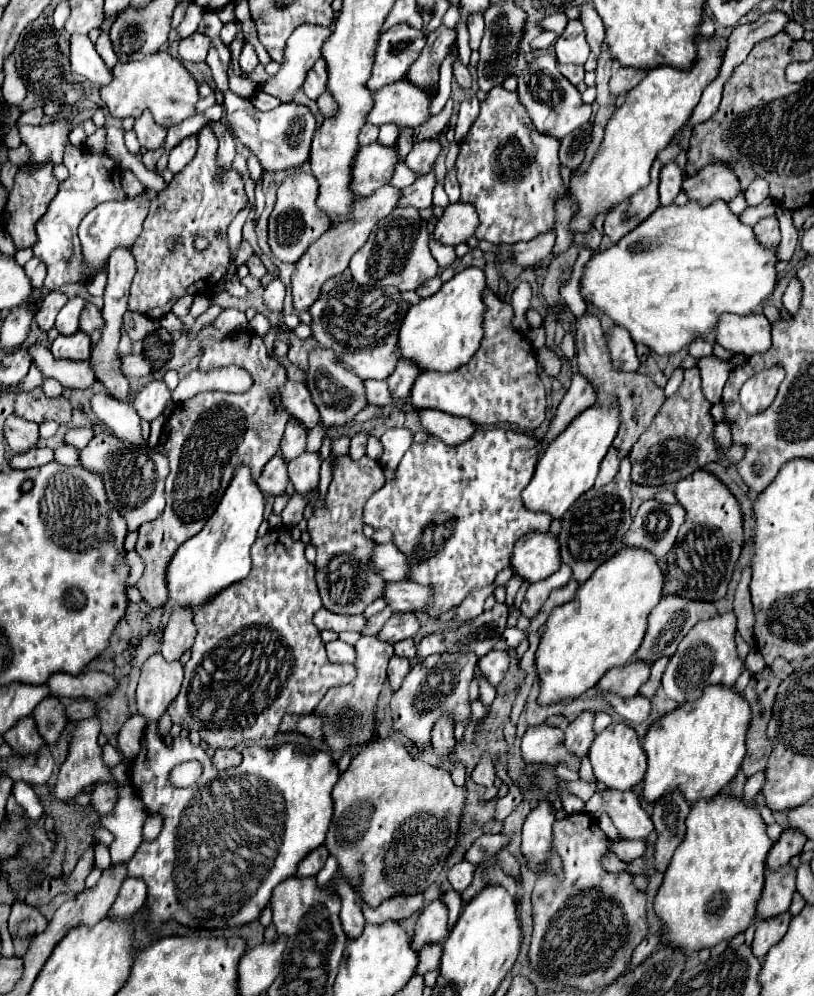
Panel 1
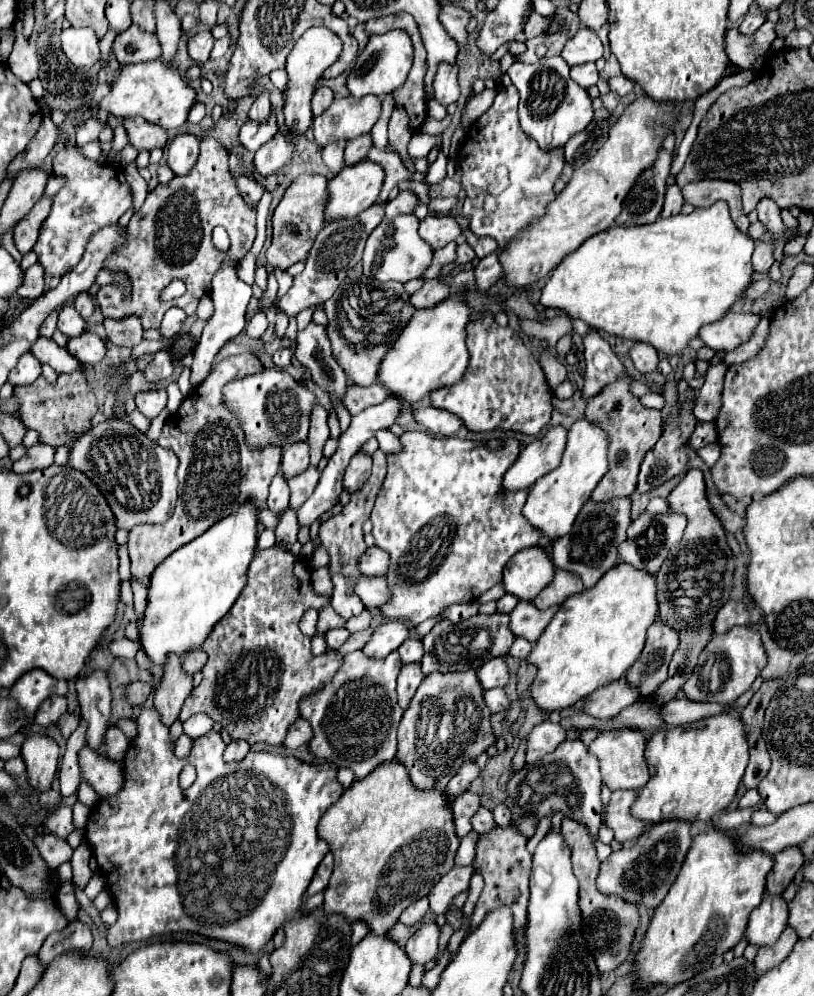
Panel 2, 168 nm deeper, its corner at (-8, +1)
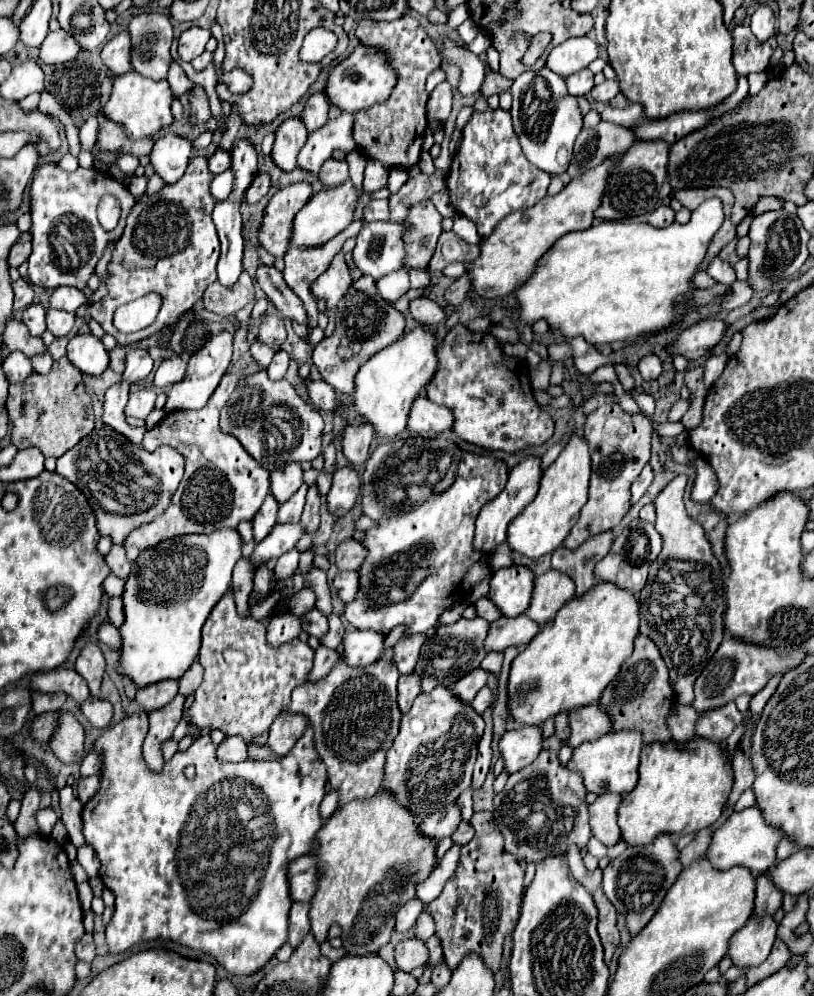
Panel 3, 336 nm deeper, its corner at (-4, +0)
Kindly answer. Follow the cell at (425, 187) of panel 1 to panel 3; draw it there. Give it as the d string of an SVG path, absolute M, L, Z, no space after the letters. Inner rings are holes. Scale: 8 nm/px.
M370 200L364 206L364 220L374 222L374 220L386 220L388 218L388 200Z

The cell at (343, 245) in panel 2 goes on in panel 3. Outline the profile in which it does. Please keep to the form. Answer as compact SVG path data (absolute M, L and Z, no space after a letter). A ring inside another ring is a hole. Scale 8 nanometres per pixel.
M266 314L264 320L262 320L262 324L260 324L258 340L264 342L264 344L268 344L270 348L274 348L274 352L282 350L282 344L286 340L282 318L278 318L276 314Z

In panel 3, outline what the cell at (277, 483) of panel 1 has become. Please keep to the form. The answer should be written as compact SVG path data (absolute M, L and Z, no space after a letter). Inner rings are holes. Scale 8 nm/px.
M266 496L264 504L260 506L260 510L256 512L254 520L252 520L252 530L254 530L254 542L262 542L266 538L266 534L270 534L270 530L276 524L276 512L278 512L278 504L274 502L274 498Z

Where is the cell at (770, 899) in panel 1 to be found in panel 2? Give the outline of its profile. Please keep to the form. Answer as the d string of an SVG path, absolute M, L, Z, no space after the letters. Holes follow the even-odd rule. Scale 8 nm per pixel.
M766 895L750 915L746 929L748 943L758 947L772 945L788 925L788 915L788 901L782 895Z

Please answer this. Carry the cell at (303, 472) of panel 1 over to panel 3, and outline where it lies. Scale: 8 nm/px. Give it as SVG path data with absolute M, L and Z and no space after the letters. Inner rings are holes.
M302 486L300 490L296 490L296 494L290 498L290 502L282 504L278 510L278 524L286 524L286 522L298 522L304 510L304 498L306 498L306 486Z

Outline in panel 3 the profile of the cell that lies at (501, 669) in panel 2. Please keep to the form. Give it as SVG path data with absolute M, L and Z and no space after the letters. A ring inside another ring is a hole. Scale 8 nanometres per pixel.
M476 668L472 672L468 672L466 676L462 676L458 682L454 682L452 686L452 692L456 698L460 698L464 704L470 704L472 698L478 694L478 690L486 684L488 680L488 672L482 670L482 668Z

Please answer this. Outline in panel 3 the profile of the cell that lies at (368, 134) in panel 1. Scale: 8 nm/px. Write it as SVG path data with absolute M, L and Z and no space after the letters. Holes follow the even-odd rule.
M334 158L326 160L322 170L318 172L318 178L320 178L324 188L344 184L346 178L348 178L348 162L346 160L334 160Z

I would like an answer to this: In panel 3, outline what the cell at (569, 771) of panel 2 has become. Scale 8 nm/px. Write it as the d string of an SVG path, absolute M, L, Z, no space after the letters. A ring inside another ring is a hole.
M542 750L530 766L512 774L506 782L506 788L494 798L494 822L504 836L504 850L514 854L518 860L538 864L548 856L566 854L568 846L572 844L584 848L592 836L588 824L588 804L584 798L586 798L586 788L582 786L582 778L578 778L578 774L574 774L572 770L560 766L556 752Z

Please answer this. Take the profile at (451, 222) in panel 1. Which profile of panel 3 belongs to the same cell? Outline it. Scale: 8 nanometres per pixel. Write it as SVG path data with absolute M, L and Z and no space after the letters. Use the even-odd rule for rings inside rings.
M424 200L414 204L408 210L408 216L404 218L404 222L412 226L412 230L404 234L406 258L402 260L402 266L406 270L412 270L412 268L426 270L430 264L430 258L434 256L438 236L442 232L442 216L432 204L432 200Z

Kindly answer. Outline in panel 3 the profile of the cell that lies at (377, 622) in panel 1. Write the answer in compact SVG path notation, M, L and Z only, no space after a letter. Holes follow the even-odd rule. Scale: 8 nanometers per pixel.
M320 646L316 650L316 656L314 656L314 666L308 674L308 682L318 682L322 678L326 678L326 674L332 670L332 666L340 660L342 656L336 652L336 650L326 650L324 646Z

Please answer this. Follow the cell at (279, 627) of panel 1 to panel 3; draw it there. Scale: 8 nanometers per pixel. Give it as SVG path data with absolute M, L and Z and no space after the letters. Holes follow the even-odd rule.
M232 592L214 606L210 618L202 626L202 648L198 654L204 680L190 706L198 728L218 728L226 736L238 734L250 742L254 736L268 732L274 718L290 704L290 692L306 682L314 650L298 638L274 650L266 646L266 626L268 620L258 622L252 616L240 618Z

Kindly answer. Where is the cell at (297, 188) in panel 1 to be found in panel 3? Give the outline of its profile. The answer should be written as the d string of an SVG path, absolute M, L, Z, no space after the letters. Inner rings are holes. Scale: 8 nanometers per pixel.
M298 182L278 190L270 198L258 230L258 240L272 256L284 256L288 252L292 220L310 196L312 188L306 182Z

